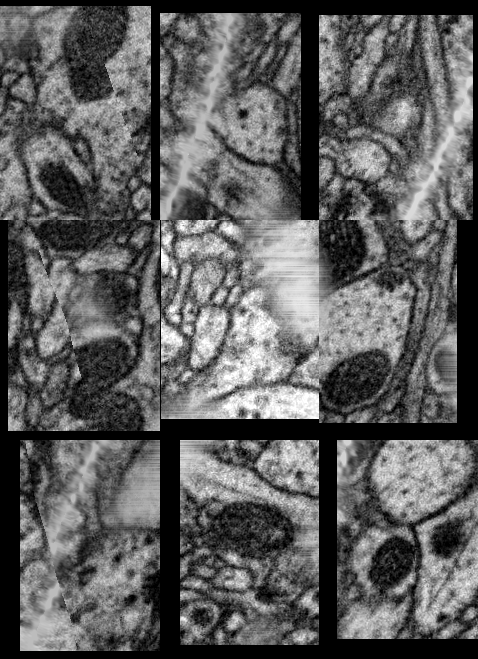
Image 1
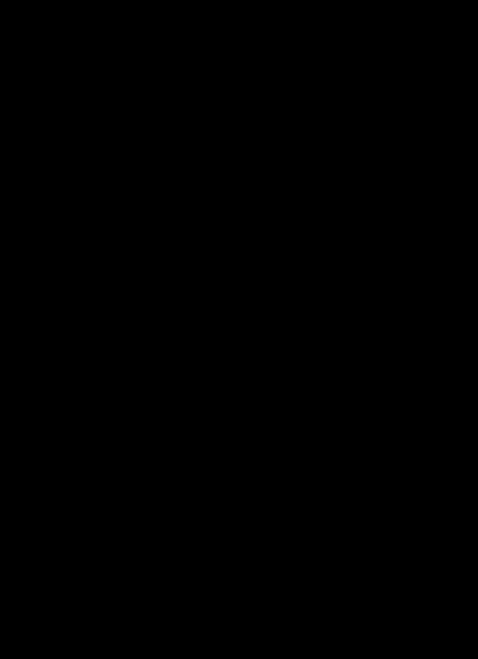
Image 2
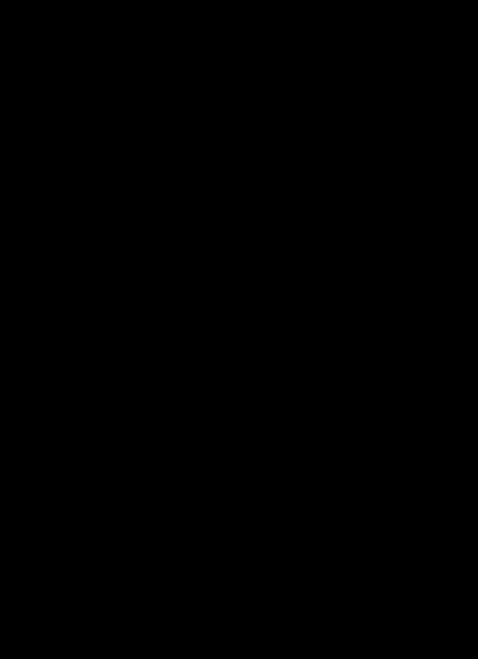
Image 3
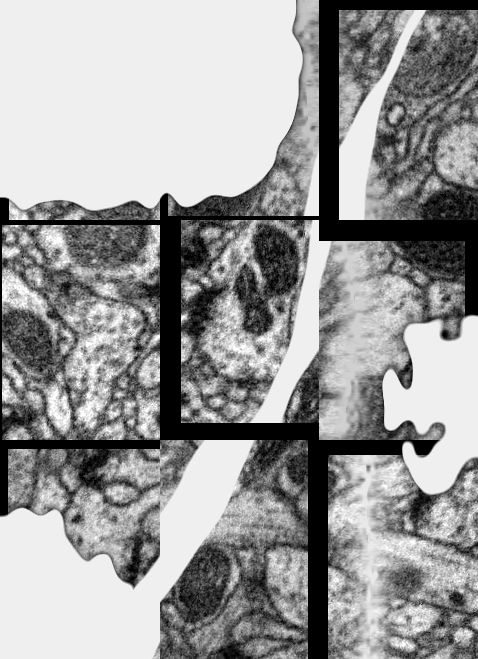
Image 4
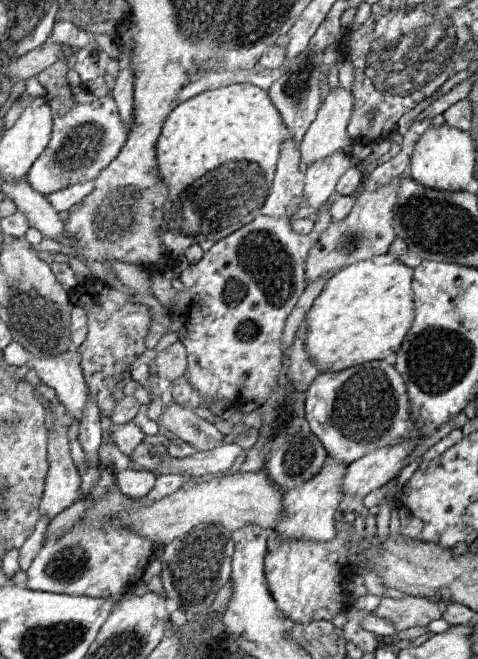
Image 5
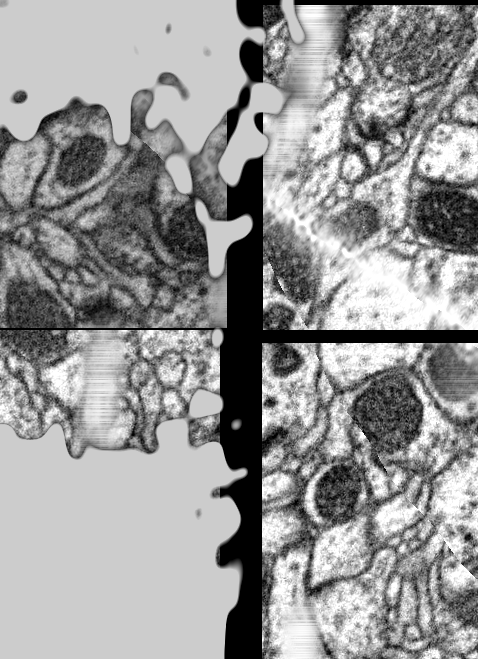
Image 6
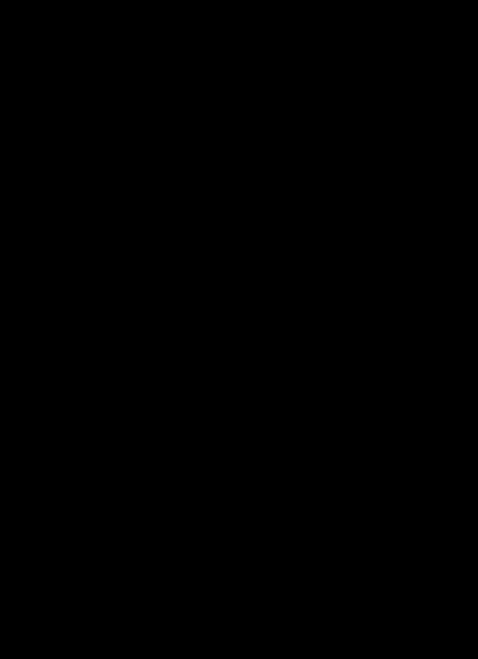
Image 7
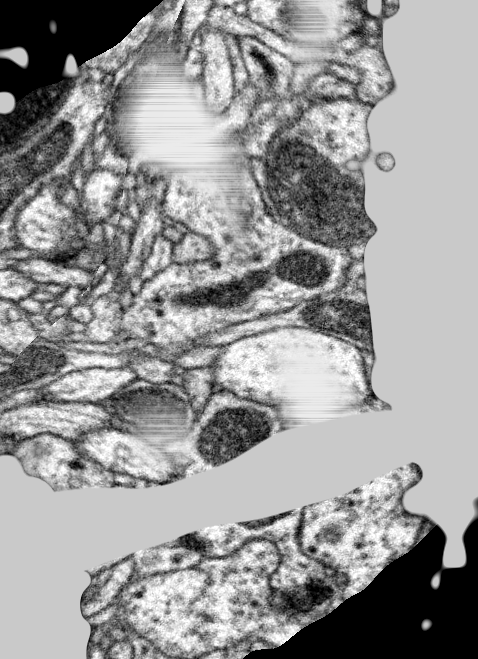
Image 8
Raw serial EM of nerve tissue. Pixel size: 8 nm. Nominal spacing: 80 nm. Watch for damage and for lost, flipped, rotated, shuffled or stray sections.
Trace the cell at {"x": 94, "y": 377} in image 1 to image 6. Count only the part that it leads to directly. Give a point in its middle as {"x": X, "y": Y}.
{"x": 86, "y": 152}

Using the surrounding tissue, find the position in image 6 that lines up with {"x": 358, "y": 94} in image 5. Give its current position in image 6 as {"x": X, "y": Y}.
{"x": 364, "y": 80}

